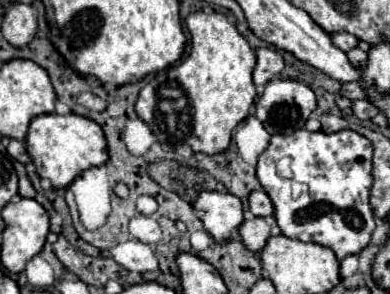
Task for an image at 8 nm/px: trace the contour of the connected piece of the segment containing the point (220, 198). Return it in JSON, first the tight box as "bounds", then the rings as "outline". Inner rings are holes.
{"bounds":[192,190,244,242],"outline":[[[202,190],[192,206],[194,210],[202,212],[200,220],[206,232],[216,242],[224,242],[224,238],[230,238],[230,232],[236,230],[240,222],[244,222],[240,198],[228,192]]]}

